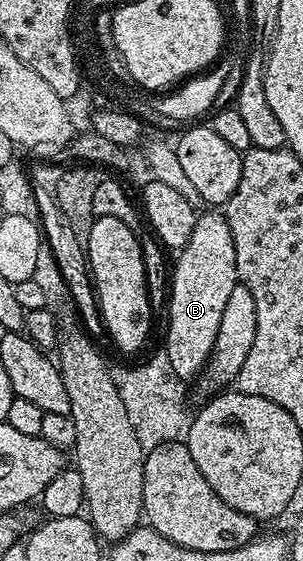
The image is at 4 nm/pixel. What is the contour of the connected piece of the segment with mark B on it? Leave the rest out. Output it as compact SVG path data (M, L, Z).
M202 212L195 217L188 244L177 251L174 279L170 282L170 323L164 349L181 380L203 373L220 332L220 318L232 290L240 285L236 272L236 248L228 220L222 212Z

